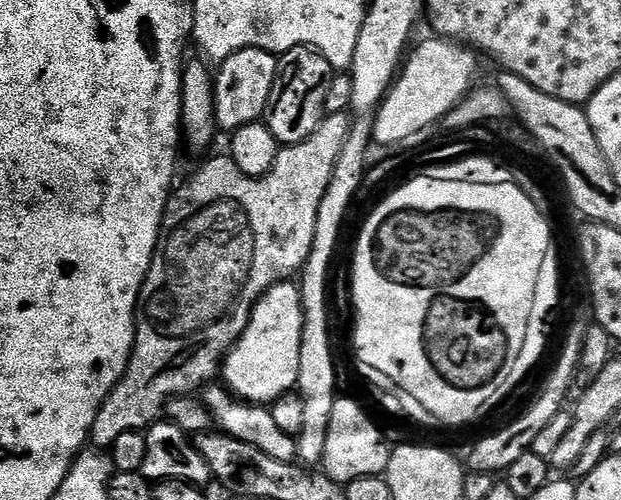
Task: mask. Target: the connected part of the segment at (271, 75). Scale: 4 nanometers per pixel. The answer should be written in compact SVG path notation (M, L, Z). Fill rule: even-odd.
M240 49L220 62L213 86L213 110L222 130L232 131L258 124L265 116L265 108L275 83L278 58L262 49Z

